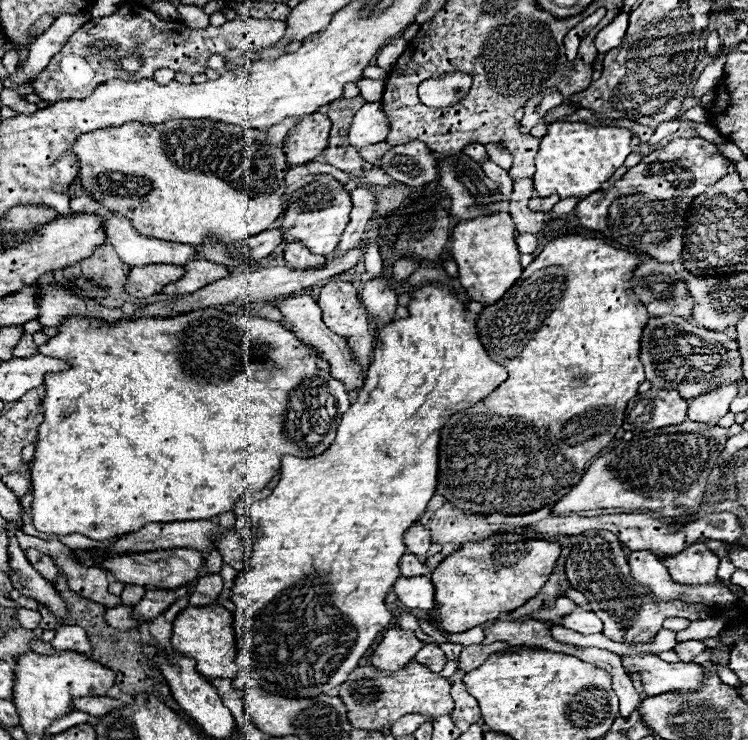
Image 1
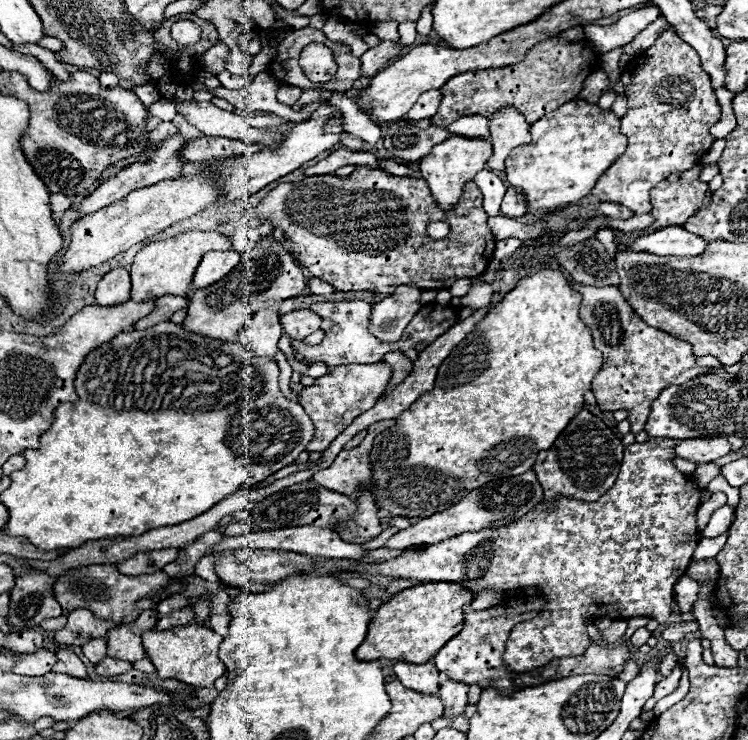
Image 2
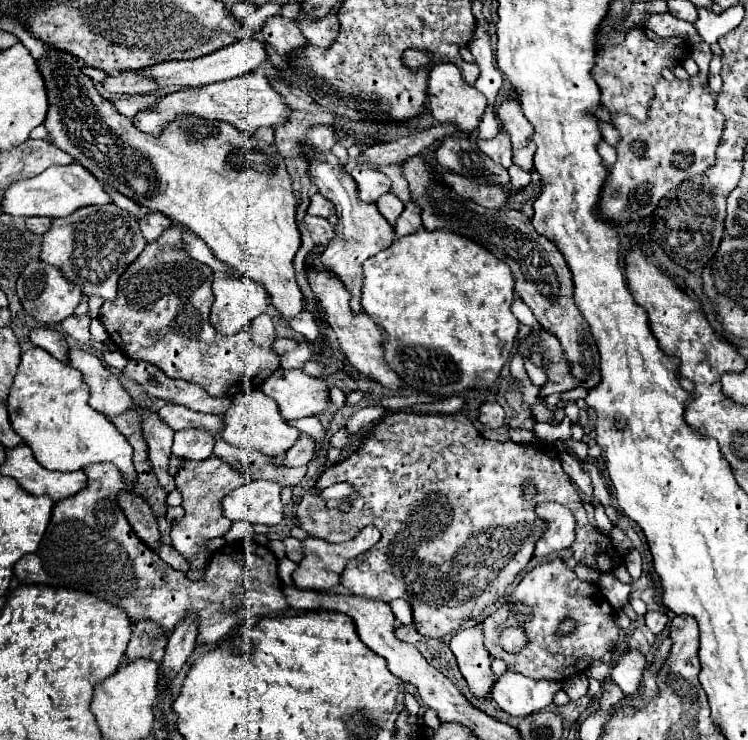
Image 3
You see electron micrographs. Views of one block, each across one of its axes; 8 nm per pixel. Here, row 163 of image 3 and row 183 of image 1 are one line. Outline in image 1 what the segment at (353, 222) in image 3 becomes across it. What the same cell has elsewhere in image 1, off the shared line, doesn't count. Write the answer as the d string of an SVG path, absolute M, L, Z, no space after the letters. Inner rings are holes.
M320 174L316 176L314 182L298 188L284 206L282 214L282 242L280 246L288 246L292 242L300 242L302 246L308 246L312 254L328 256L336 250L340 242L340 234L344 232L348 218L352 210L352 200L350 194L342 188L338 180L334 180L330 174Z

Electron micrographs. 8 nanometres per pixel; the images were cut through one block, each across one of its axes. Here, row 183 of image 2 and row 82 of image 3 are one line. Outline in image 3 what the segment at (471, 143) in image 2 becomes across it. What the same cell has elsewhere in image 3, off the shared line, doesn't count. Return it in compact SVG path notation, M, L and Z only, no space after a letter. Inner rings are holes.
M438 62L430 66L428 70L428 108L438 122L454 122L462 132L472 132L478 126L480 116L486 110L486 104L488 104L486 96L478 92L474 86L466 84L456 64Z

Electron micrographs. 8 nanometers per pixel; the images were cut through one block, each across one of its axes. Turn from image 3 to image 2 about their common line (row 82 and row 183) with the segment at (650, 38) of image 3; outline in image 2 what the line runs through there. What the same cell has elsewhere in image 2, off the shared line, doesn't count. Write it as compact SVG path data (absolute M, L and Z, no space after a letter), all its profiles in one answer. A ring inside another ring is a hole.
M664 30L656 42L642 54L634 56L622 70L628 112L620 120L620 132L628 136L626 152L600 176L592 196L600 202L618 202L634 214L652 210L648 192L670 174L690 170L712 146L710 128L720 120L720 106L702 70L698 52L678 38L676 32Z

